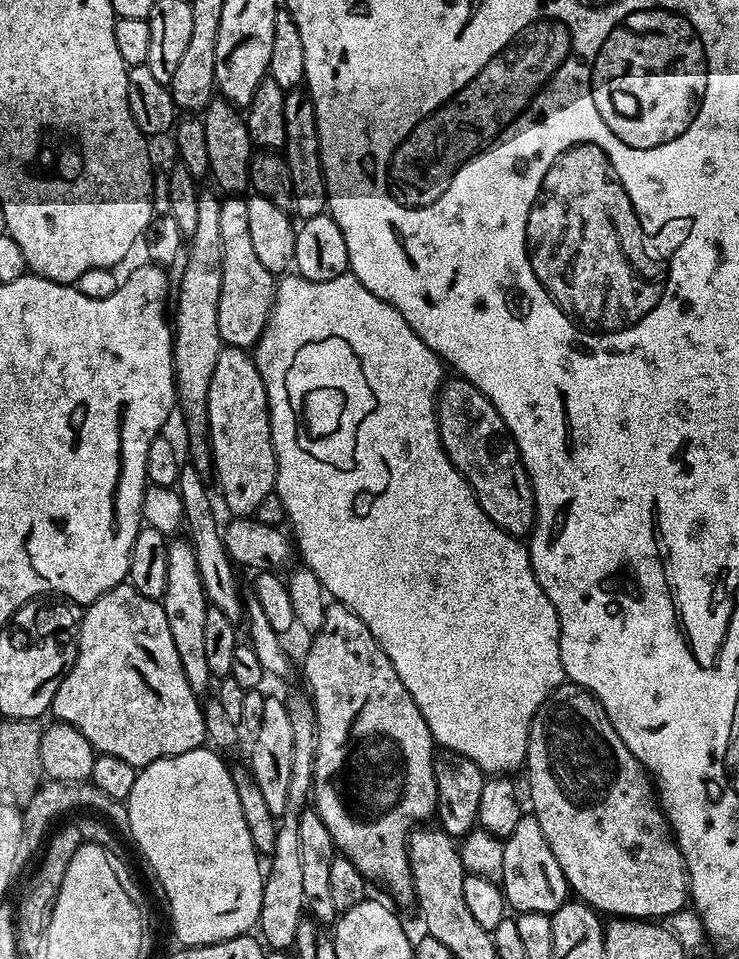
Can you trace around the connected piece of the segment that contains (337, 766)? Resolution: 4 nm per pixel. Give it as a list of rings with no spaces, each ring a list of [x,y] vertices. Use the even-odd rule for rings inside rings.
[[[329,603],[328,609],[326,609],[326,618],[322,621],[322,630],[314,633],[312,645],[302,662],[302,668],[304,668],[305,678],[308,679],[309,690],[307,689],[307,691],[310,693],[312,709],[316,712],[316,774],[310,797],[314,810],[322,818],[326,830],[330,830],[330,838],[334,838],[337,849],[343,855],[348,856],[350,862],[354,862],[354,866],[358,866],[358,870],[365,880],[373,885],[381,884],[400,904],[413,903],[414,889],[412,887],[412,867],[408,861],[408,837],[412,835],[417,826],[431,821],[428,819],[433,819],[436,810],[436,779],[432,761],[434,741],[426,726],[426,718],[422,718],[414,698],[410,698],[410,690],[406,690],[406,686],[402,686],[402,678],[398,678],[398,670],[394,670],[390,658],[386,658],[382,646],[378,646],[374,634],[370,634],[370,629],[366,626],[366,622],[362,622],[362,618],[358,618],[358,614],[354,614],[354,610],[350,610],[345,604]]]

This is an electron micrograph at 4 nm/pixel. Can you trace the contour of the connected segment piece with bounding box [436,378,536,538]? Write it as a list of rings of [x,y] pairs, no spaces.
[[[448,378],[440,386],[440,395],[436,398],[436,421],[440,427],[440,441],[450,458],[450,462],[462,474],[462,478],[472,487],[476,500],[482,510],[506,534],[524,538],[531,533],[536,524],[536,503],[532,493],[532,483],[526,474],[526,466],[520,457],[518,446],[506,426],[502,422],[502,414],[494,410],[494,406],[469,380]]]

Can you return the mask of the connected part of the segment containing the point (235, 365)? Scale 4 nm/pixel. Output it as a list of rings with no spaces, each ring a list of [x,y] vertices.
[[[221,347],[218,362],[214,362],[214,378],[210,378],[208,395],[208,443],[212,446],[214,477],[220,483],[224,504],[233,517],[251,517],[262,498],[276,486],[276,455],[272,445],[272,427],[268,417],[268,395],[255,359],[245,349]]]

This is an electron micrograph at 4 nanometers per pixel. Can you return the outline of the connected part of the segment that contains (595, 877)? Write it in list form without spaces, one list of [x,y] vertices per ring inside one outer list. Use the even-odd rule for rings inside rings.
[[[565,682],[553,690],[550,698],[546,698],[546,702],[542,702],[542,706],[536,711],[536,716],[532,720],[532,729],[528,735],[527,768],[528,792],[532,795],[531,815],[538,818],[538,826],[542,826],[542,834],[546,834],[546,842],[550,842],[550,850],[554,850],[554,858],[558,858],[558,866],[562,866],[562,874],[566,878],[569,889],[583,903],[589,904],[601,914],[608,912],[607,915],[618,918],[647,920],[665,919],[664,916],[678,911],[683,904],[687,903],[688,867],[684,864],[684,855],[681,854],[680,847],[676,845],[672,825],[668,823],[668,817],[664,815],[657,789],[648,773],[638,762],[638,758],[634,758],[634,754],[630,754],[630,750],[626,750],[626,742],[622,742],[622,738],[618,738],[618,734],[612,729],[612,723],[606,710],[591,692],[578,687],[577,684]]]

